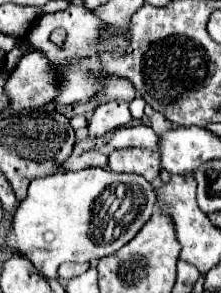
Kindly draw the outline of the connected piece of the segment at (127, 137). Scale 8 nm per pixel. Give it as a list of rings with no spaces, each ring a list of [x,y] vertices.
[[[139,124],[139,126],[115,130],[107,144],[113,150],[123,150],[123,148],[149,148],[149,150],[157,150],[157,140],[159,140],[159,136],[149,126]]]

